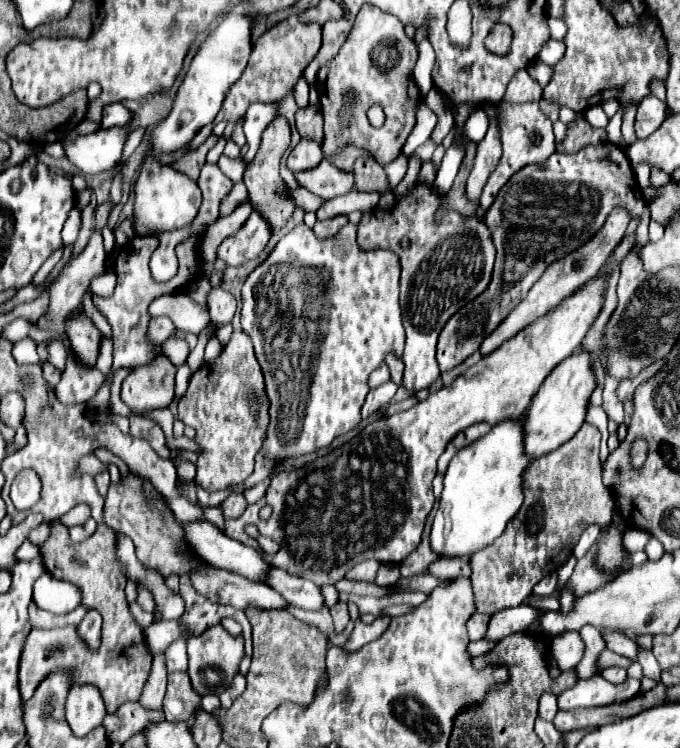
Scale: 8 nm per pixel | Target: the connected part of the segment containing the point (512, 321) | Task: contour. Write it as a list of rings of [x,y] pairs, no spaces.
[[[622,208],[612,210],[610,216],[608,216],[608,220],[606,220],[606,224],[604,224],[604,228],[602,228],[588,244],[584,244],[584,246],[578,248],[576,252],[572,252],[572,254],[568,254],[568,256],[556,260],[554,264],[550,264],[550,266],[546,268],[544,276],[530,288],[528,296],[500,322],[500,326],[498,326],[490,336],[486,336],[486,340],[484,340],[482,346],[480,346],[480,352],[482,352],[484,356],[490,354],[490,352],[496,350],[502,342],[506,342],[506,340],[512,338],[516,332],[520,332],[522,328],[526,328],[528,324],[532,324],[534,320],[538,320],[540,316],[544,316],[546,312],[550,312],[552,308],[556,308],[564,298],[572,296],[580,286],[584,286],[588,280],[592,280],[592,278],[600,272],[602,264],[604,264],[606,258],[612,254],[612,250],[618,246],[618,242],[624,238],[624,232],[626,232],[628,222],[630,222],[628,218],[630,218],[628,212],[624,212]]]

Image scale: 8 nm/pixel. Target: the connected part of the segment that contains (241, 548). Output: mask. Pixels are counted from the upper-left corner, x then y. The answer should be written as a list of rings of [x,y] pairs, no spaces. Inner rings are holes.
[[[194,520],[192,524],[188,522],[180,522],[180,526],[184,528],[184,534],[188,536],[188,542],[192,544],[192,548],[196,550],[198,556],[202,556],[204,560],[208,560],[210,564],[218,566],[218,568],[226,568],[226,570],[232,570],[232,572],[238,572],[242,576],[246,576],[248,580],[256,580],[256,582],[262,582],[266,584],[268,580],[268,572],[274,568],[272,564],[268,564],[260,550],[252,548],[252,546],[246,546],[230,536],[226,536],[220,528],[216,528],[212,522],[206,522],[206,520]]]

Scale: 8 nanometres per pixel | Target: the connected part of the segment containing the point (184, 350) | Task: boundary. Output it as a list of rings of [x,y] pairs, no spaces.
[[[170,336],[166,342],[162,342],[162,352],[172,360],[174,366],[180,366],[188,358],[188,344],[184,340],[178,340],[176,336]]]

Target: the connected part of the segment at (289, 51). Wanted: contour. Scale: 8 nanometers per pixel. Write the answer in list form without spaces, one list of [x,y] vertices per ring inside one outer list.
[[[294,14],[286,20],[270,26],[254,42],[248,66],[244,68],[240,80],[236,80],[236,84],[232,84],[232,88],[228,90],[228,96],[224,98],[222,110],[216,116],[216,122],[228,120],[230,124],[234,124],[232,140],[240,148],[246,144],[242,126],[244,126],[244,114],[250,108],[250,104],[254,104],[254,102],[278,102],[286,94],[292,94],[296,82],[300,80],[300,76],[304,72],[304,68],[310,64],[310,60],[320,50],[320,40],[322,40],[322,26],[316,24],[316,22],[304,24],[300,20],[300,16]]]

